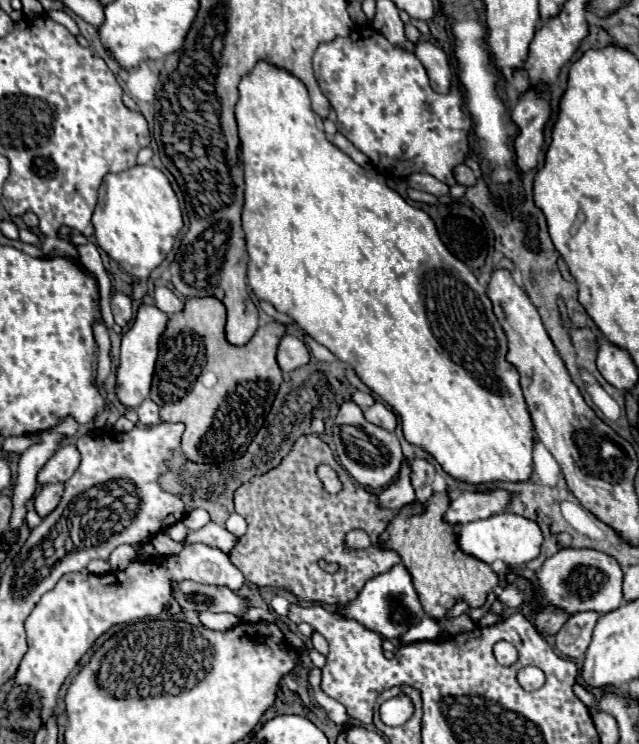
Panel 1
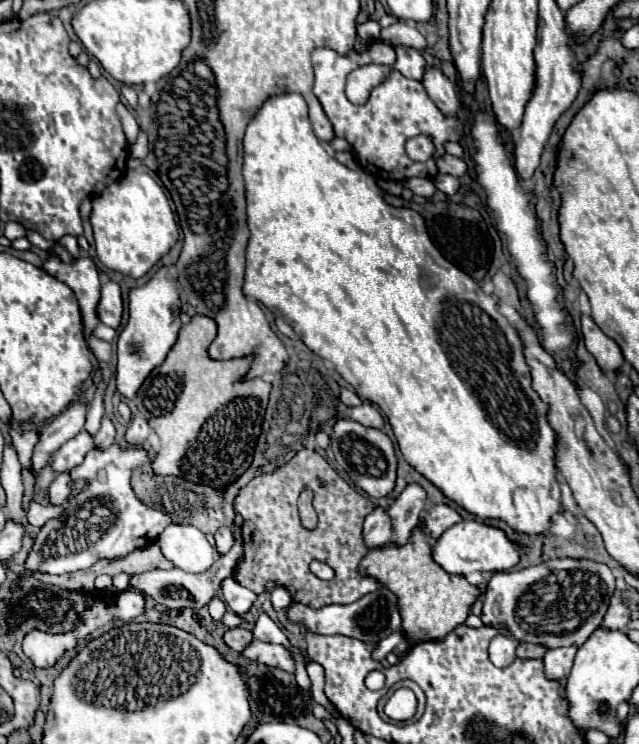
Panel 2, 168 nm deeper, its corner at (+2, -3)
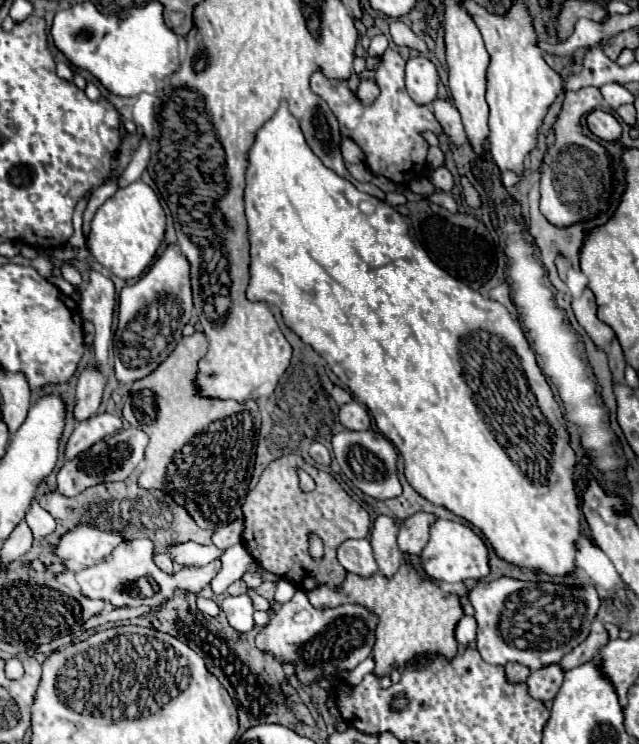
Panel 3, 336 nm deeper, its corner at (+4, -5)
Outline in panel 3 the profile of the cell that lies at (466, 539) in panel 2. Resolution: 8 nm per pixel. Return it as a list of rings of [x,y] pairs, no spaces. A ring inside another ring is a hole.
[[[438,520],[432,526],[430,540],[420,554],[420,564],[432,580],[442,580],[442,582],[482,580],[490,574],[486,542],[478,534],[474,534],[470,526],[460,524],[460,522],[450,522],[450,520]]]

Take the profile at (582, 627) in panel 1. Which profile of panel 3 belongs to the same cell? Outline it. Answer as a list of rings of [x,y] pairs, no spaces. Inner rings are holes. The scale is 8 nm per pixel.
[[[548,664],[540,668],[540,672],[532,672],[526,680],[528,692],[542,702],[552,700],[560,690],[562,682],[564,682],[564,670],[560,668],[560,664]]]

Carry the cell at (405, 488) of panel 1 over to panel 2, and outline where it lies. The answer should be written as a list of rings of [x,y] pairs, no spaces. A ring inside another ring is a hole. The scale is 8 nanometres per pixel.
[[[376,508],[372,514],[366,516],[362,540],[368,550],[390,546],[390,516],[386,514],[386,510]]]

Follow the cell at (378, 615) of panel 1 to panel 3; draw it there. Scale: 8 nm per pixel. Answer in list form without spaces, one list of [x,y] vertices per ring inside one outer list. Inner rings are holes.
[[[296,590],[294,598],[280,606],[280,610],[270,618],[268,626],[256,636],[256,646],[262,652],[272,652],[280,660],[288,660],[296,666],[296,676],[304,684],[312,684],[322,674],[334,674],[338,668],[352,670],[366,656],[372,654],[372,644],[376,642],[376,614],[360,604],[342,604],[328,610],[318,610],[308,602],[306,592]]]

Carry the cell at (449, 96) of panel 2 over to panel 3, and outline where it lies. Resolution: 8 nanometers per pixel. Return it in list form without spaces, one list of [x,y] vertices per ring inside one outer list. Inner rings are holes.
[[[436,98],[432,102],[432,112],[436,116],[436,120],[442,124],[446,136],[454,142],[454,144],[464,144],[466,142],[466,132],[462,126],[462,118],[458,108],[450,102],[450,100],[440,100]]]

